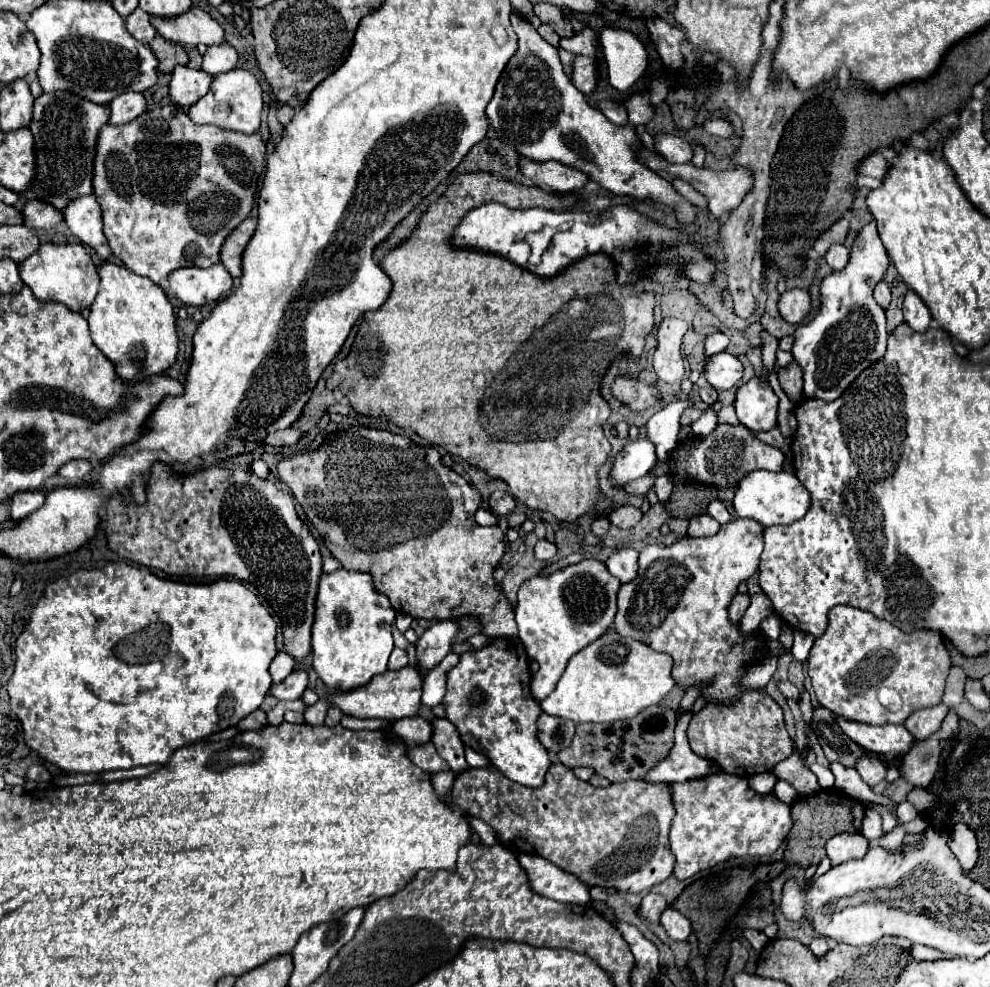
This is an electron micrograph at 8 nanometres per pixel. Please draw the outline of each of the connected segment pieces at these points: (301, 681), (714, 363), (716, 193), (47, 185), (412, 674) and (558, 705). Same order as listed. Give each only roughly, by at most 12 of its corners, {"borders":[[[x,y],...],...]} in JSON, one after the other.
{"borders":[[[295,670],[269,692],[273,698],[299,700],[307,674]],[[733,354],[703,360],[703,376],[727,390],[741,380],[743,366]],[[647,148],[639,158],[665,180],[681,176],[707,198],[715,218],[743,202],[753,172],[735,166],[723,172],[693,164],[667,164]],[[35,98],[35,178],[23,196],[63,212],[93,194],[109,106]],[[413,666],[373,676],[305,710],[321,726],[331,706],[395,722],[415,716],[423,676]],[[609,630],[541,702],[575,724],[625,720],[677,684],[671,656]]]}

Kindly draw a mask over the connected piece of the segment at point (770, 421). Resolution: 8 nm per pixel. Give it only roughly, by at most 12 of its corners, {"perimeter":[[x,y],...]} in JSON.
{"perimeter":[[763,378],[737,390],[735,412],[751,432],[777,426],[779,398]]}

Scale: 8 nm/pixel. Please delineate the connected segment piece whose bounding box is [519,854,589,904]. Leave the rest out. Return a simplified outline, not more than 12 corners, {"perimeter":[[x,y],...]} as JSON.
{"perimeter":[[519,856],[535,894],[587,904],[589,888],[549,860]]}

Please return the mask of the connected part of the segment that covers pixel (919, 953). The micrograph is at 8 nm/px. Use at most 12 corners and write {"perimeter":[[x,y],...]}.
{"perimeter":[[914,944],[909,954],[918,962],[940,959],[939,953]]}

